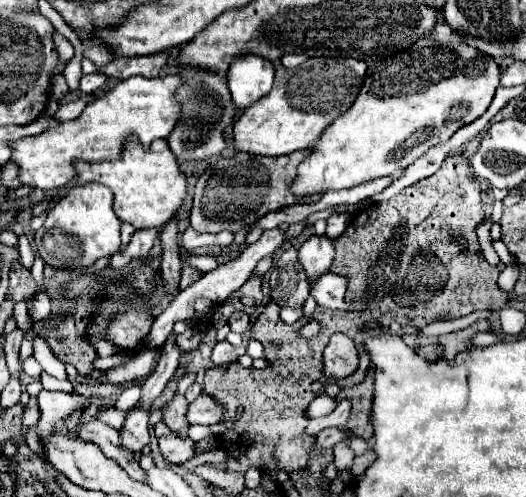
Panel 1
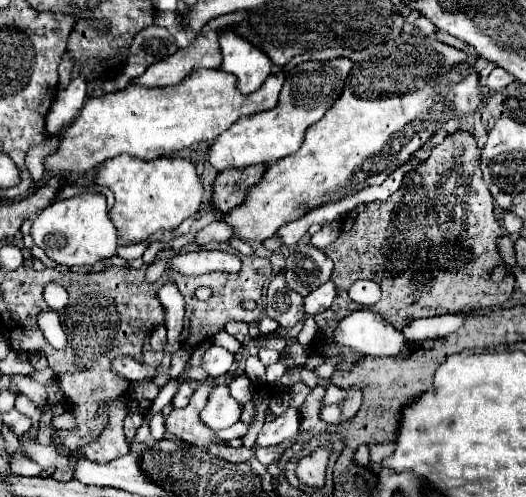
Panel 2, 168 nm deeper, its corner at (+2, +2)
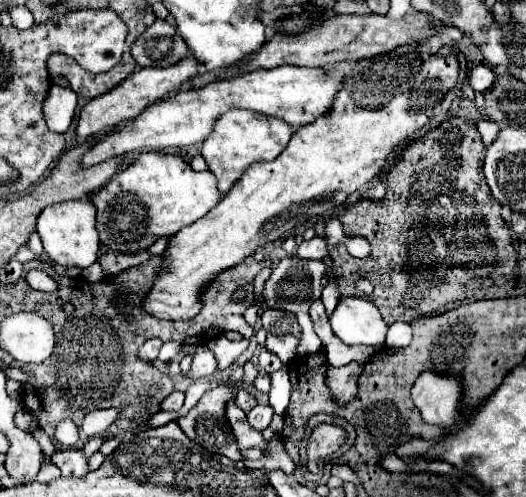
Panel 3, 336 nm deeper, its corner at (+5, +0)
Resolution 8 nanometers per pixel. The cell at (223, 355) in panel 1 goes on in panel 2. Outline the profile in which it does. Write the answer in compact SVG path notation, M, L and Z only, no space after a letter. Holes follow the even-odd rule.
M212 345L202 357L202 367L208 371L210 377L222 377L232 369L232 363L236 361L234 357L236 355L230 353L228 349L220 345Z

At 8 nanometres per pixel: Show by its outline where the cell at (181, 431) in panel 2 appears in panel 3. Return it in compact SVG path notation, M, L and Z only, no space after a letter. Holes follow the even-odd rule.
M219 385L219 387L211 389L211 391L207 391L207 393L199 399L199 403L197 403L185 417L177 419L177 423L179 423L179 427L183 429L183 433L185 433L189 439L193 439L193 441L197 441L197 443L203 443L205 449L209 449L209 451L213 451L213 453L219 453L219 455L225 455L225 457L229 457L229 459L233 459L233 461L243 461L245 465L255 465L253 461L249 461L249 459L245 459L245 457L241 455L241 451L239 451L239 447L237 447L237 439L235 439L235 435L233 435L233 429L231 429L231 425L229 425L229 421L227 421L227 417L225 417L225 407L227 407L227 403L229 403L231 399L235 399L235 397L237 397L237 389L227 387L227 385Z

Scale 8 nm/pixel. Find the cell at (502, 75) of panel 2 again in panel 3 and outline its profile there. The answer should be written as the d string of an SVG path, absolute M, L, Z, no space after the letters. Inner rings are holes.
M475 65L471 71L469 71L469 81L471 81L471 87L473 91L485 91L489 89L493 83L495 83L495 73L487 67L487 65Z

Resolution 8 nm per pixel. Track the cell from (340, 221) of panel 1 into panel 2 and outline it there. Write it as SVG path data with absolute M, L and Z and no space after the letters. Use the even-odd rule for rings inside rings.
M332 221L332 223L324 225L316 235L312 235L310 243L316 245L318 249L324 249L324 247L330 245L338 235L340 235L340 221Z

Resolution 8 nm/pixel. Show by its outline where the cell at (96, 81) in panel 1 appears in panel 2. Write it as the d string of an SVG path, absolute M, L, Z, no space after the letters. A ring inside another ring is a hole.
M76 77L66 89L60 89L50 113L46 115L48 133L60 133L74 121L74 117L78 115L78 111L86 101L86 87L88 87L86 79Z

